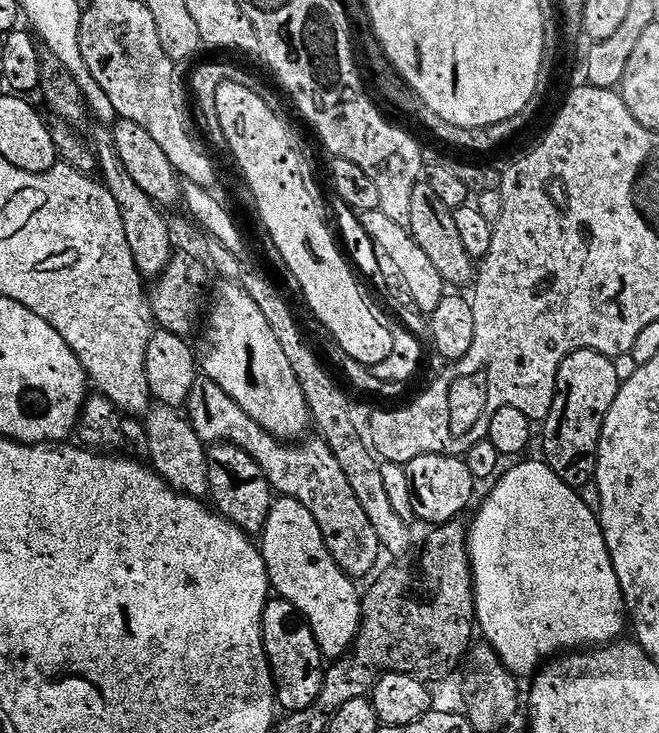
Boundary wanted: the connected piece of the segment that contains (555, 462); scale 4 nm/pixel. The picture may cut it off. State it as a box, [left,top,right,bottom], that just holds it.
[542,349,622,477]

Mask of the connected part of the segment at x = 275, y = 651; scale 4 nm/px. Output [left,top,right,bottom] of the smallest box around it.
[262,598,324,713]

